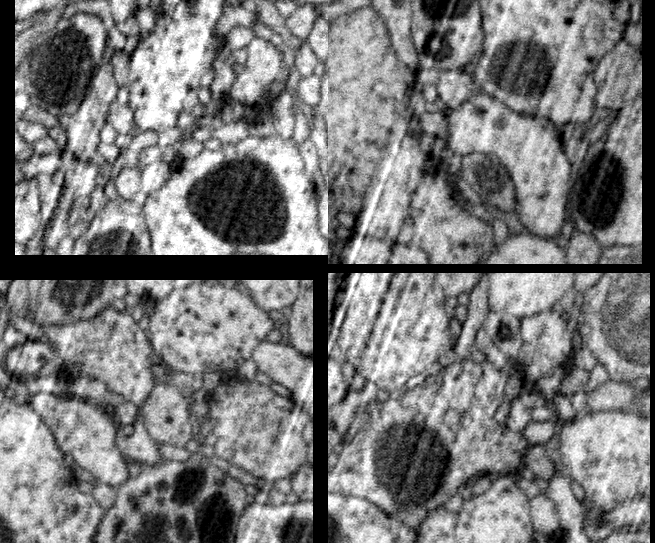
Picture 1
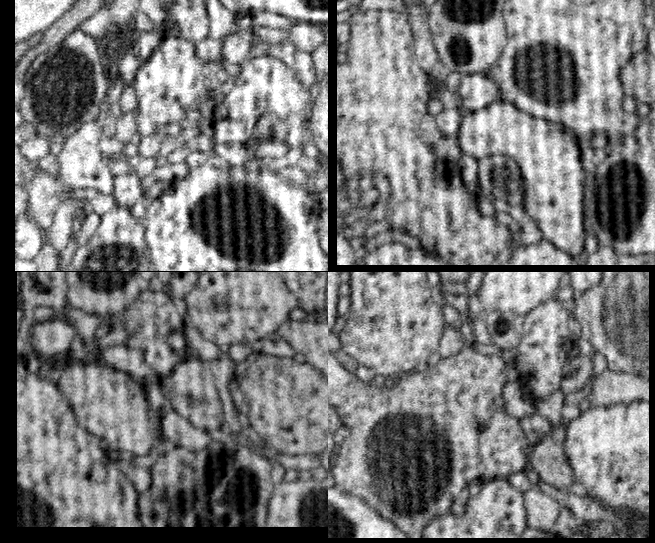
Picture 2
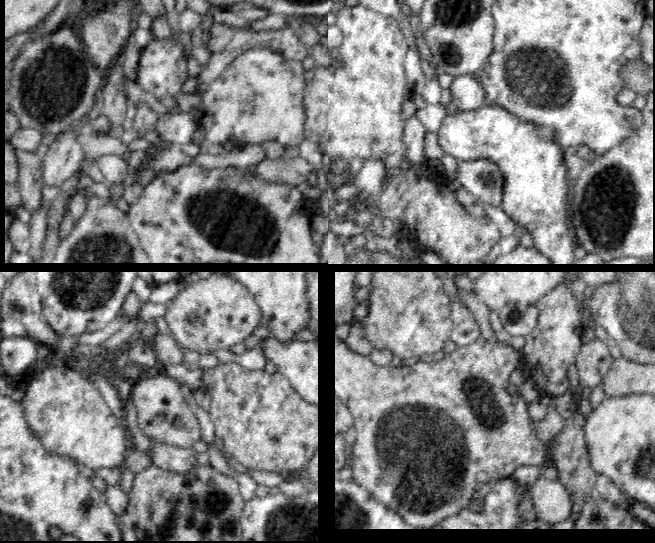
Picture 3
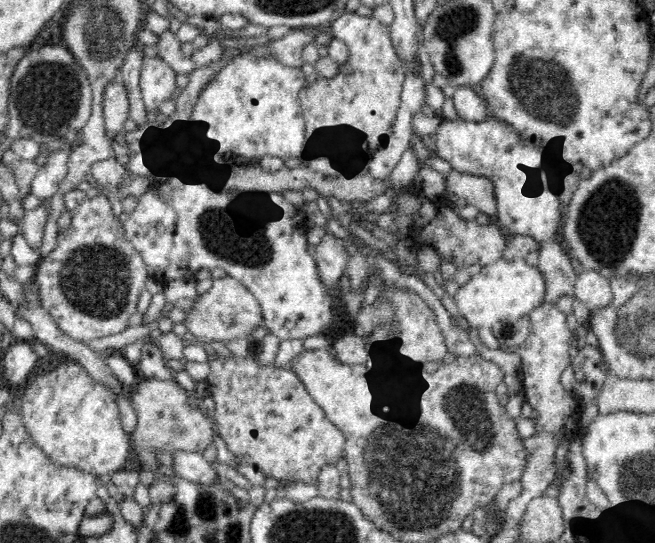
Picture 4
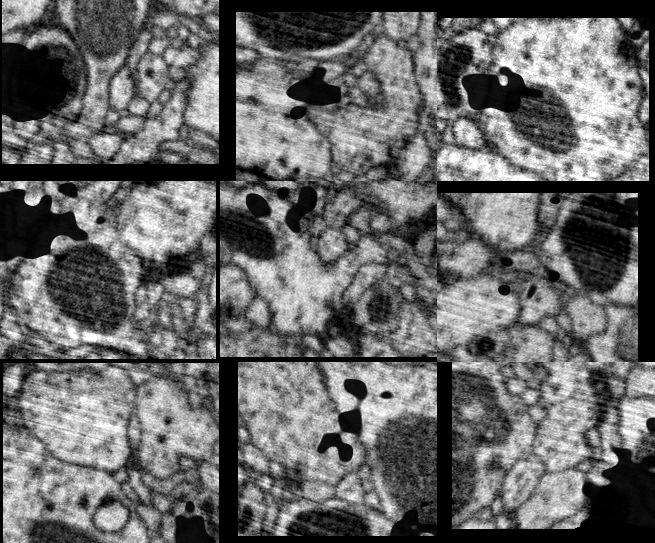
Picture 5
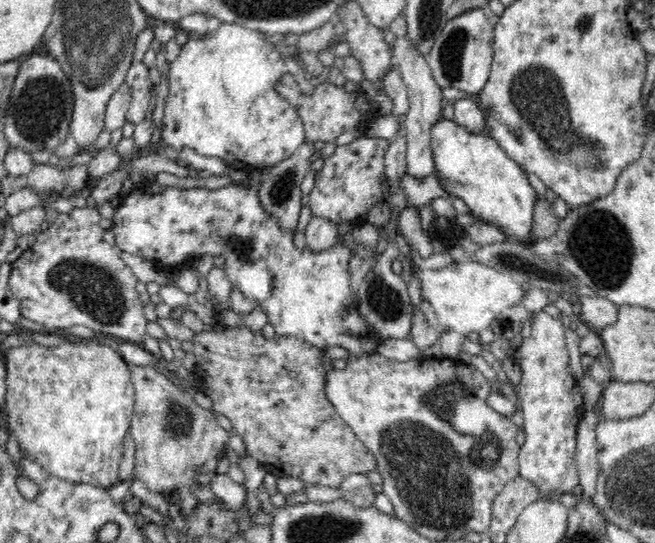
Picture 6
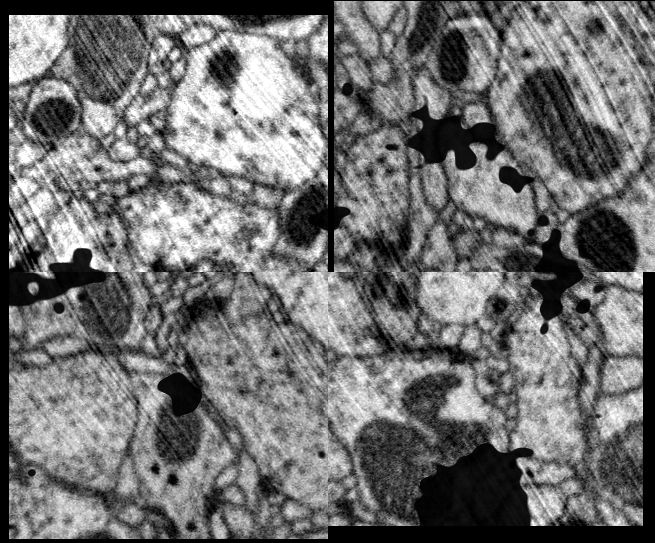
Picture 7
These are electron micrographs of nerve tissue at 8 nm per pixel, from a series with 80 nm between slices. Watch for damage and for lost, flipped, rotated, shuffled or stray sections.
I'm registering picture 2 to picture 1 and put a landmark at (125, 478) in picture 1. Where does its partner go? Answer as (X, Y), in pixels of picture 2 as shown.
(157, 453)

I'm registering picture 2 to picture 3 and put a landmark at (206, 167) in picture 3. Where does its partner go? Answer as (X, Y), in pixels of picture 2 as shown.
(216, 175)

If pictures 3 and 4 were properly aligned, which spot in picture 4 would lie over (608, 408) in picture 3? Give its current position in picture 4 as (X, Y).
(601, 423)

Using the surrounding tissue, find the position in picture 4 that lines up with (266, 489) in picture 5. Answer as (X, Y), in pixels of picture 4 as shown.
(248, 497)

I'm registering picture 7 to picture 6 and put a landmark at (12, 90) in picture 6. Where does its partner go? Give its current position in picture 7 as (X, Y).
(26, 102)

